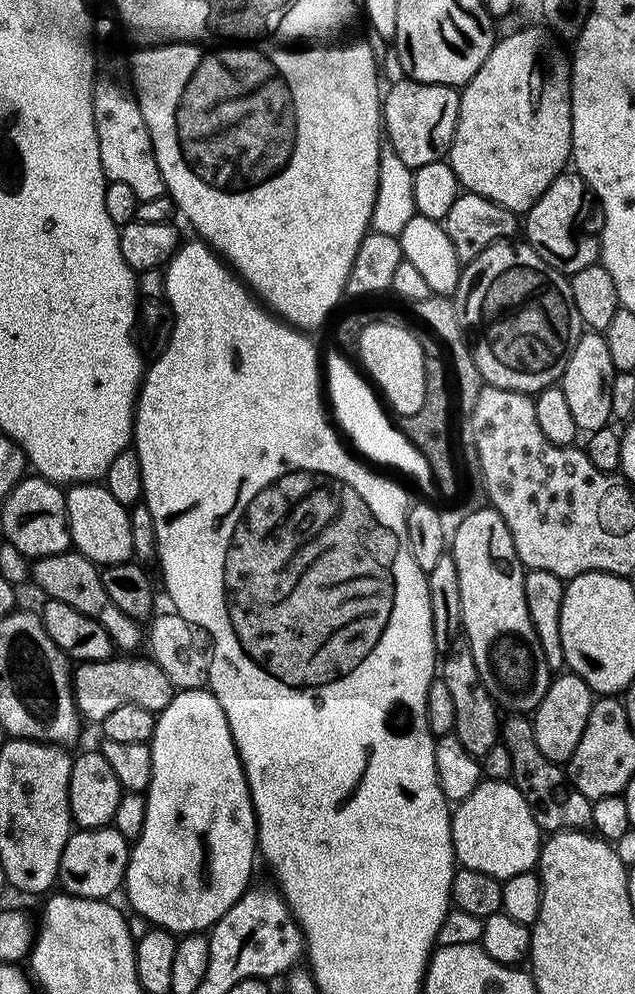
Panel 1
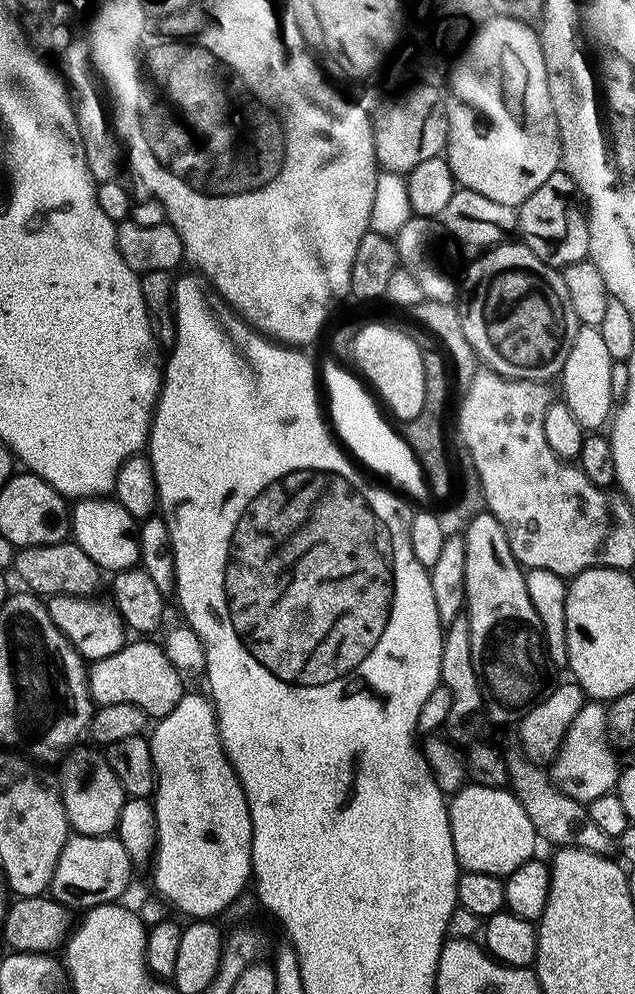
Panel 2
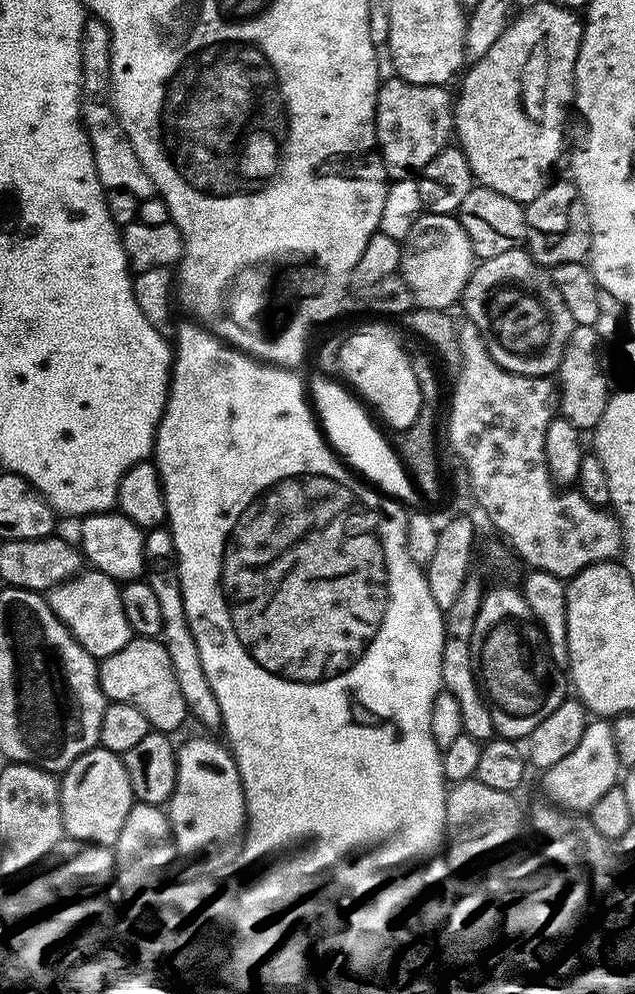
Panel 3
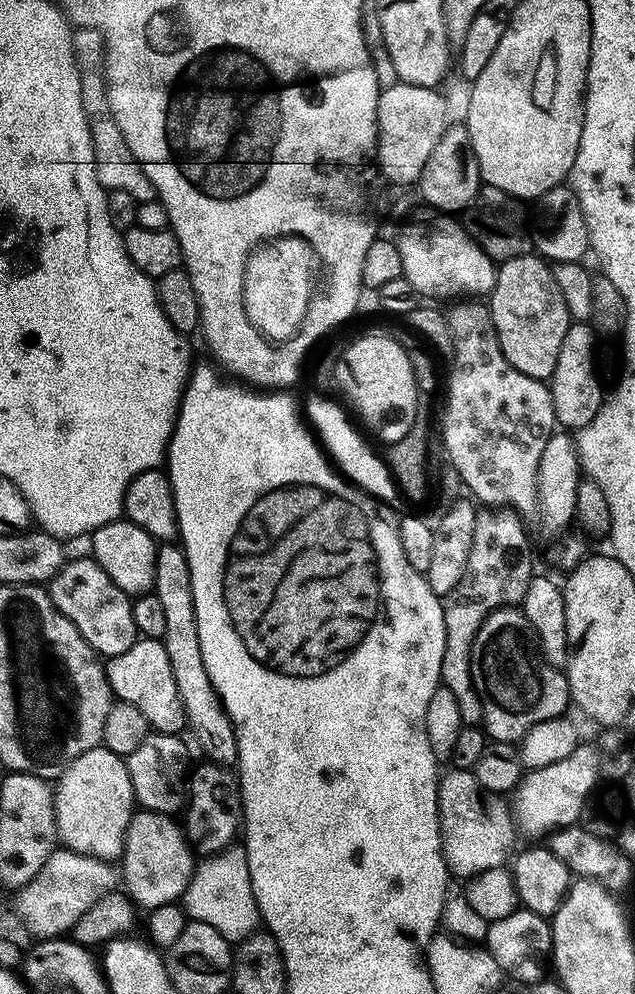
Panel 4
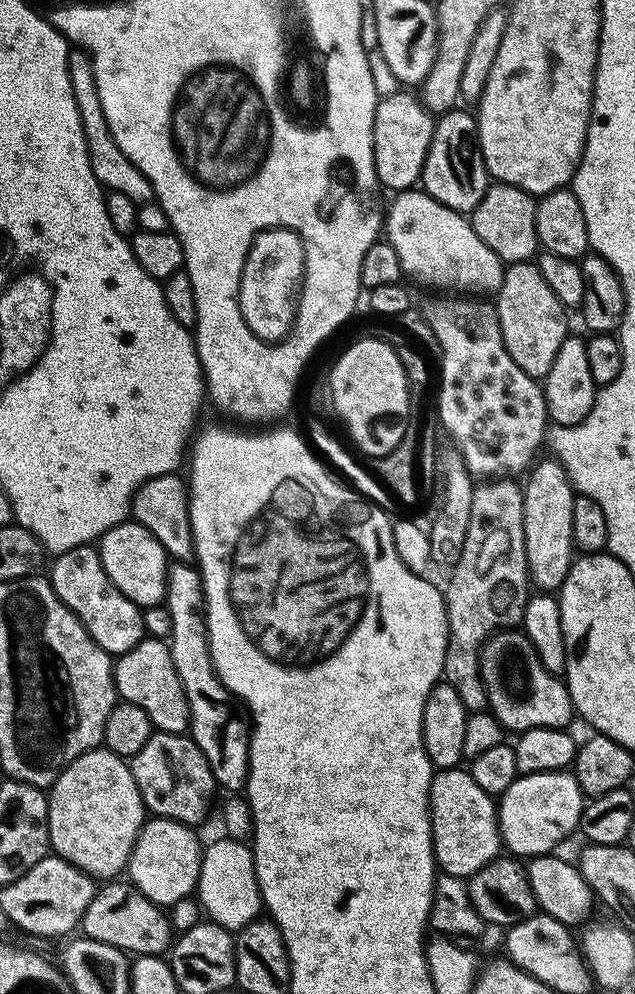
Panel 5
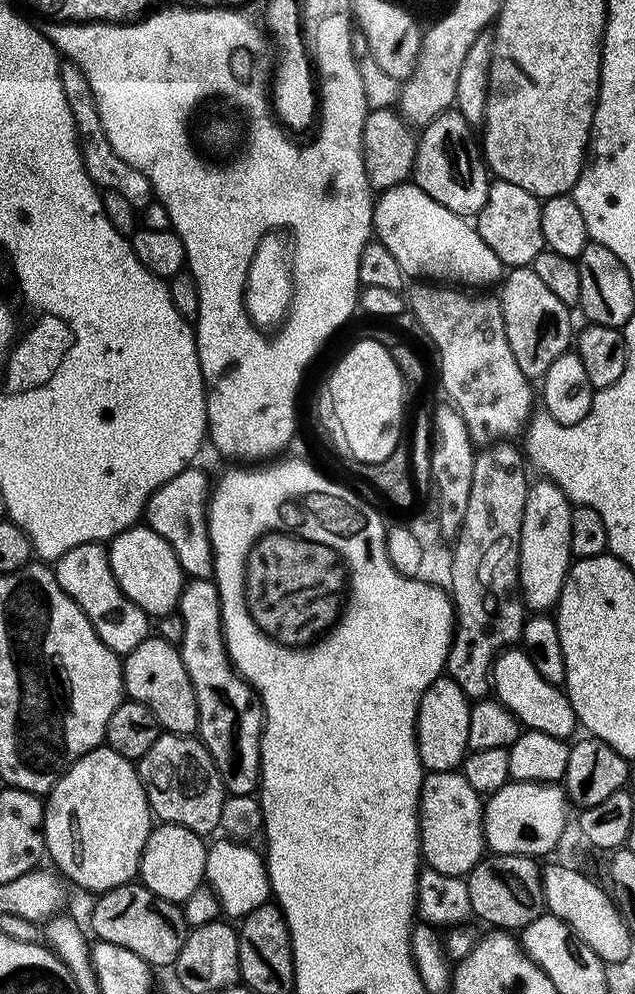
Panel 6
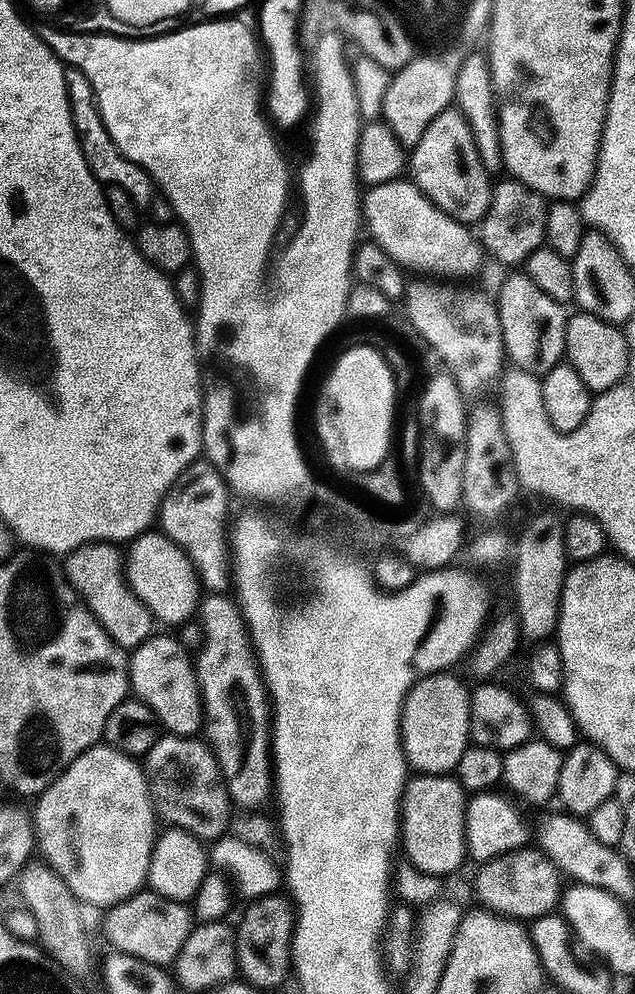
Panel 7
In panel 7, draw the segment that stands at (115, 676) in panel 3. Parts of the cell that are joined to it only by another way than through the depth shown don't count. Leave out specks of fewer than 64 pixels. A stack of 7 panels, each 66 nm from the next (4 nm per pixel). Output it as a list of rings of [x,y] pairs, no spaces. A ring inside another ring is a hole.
[[[153,634],[146,642],[131,649],[128,658],[128,682],[135,699],[150,706],[157,720],[171,735],[195,737],[201,731],[204,705],[200,703],[200,684],[196,680],[196,669],[190,659],[190,652],[188,656],[187,650],[174,637]]]

